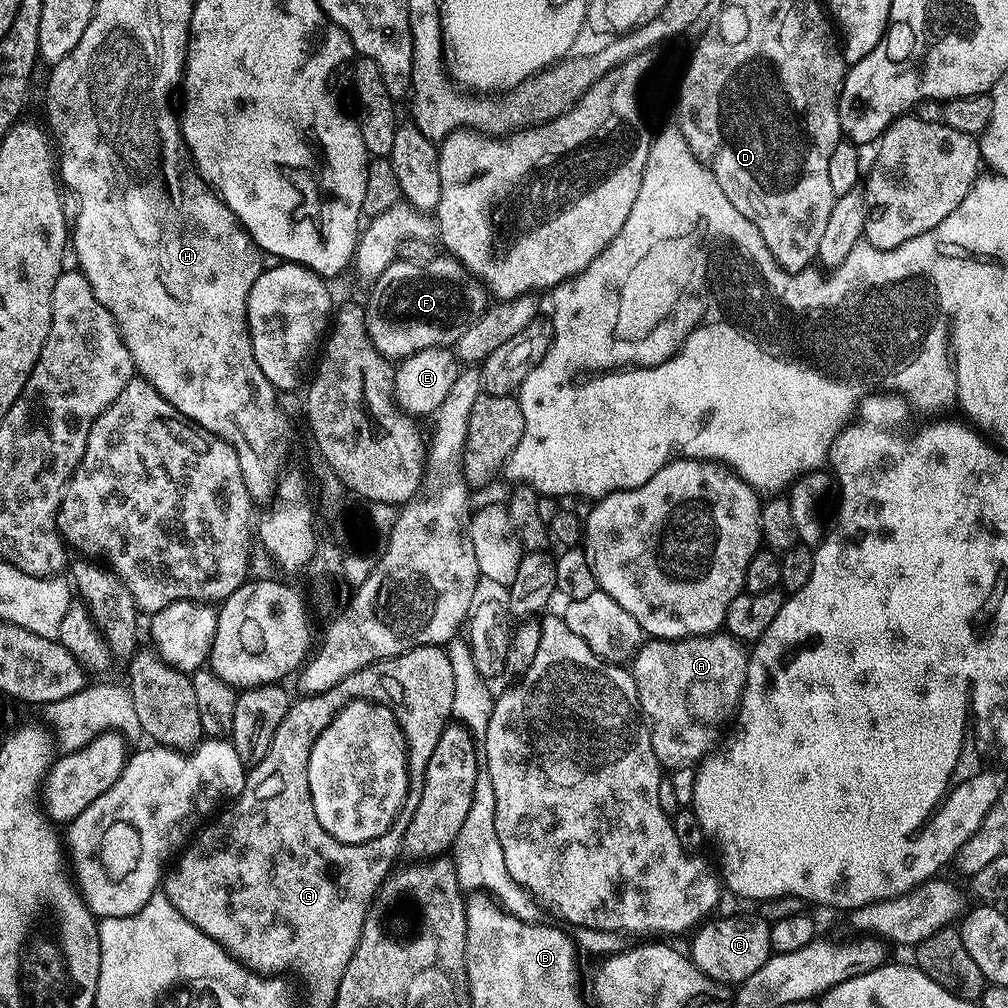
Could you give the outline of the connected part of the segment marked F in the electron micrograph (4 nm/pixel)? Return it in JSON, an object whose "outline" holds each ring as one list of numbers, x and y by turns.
{"outline":[[448,254,437,255,429,264,415,264,398,258,386,266,369,292,372,293,366,299,364,309,368,338,373,347,392,362,431,348,452,348,486,304,486,292,480,282]]}

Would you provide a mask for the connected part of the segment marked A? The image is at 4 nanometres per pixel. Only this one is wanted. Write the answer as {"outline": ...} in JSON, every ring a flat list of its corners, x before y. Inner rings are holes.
{"outline":[[727,634,690,636,686,640,649,639,640,645,630,664,640,699,640,711,652,730,652,745,661,769,688,768,699,765,720,740,724,727,739,713,744,687,748,684,749,653]]}

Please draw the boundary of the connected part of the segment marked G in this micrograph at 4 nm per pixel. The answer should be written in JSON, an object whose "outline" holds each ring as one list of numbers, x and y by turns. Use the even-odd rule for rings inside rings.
{"outline":[[434,644,415,648,389,660,374,662,350,674,350,678,342,678,338,686,330,686,330,690,322,694,303,695,297,704,296,701,289,703,286,718,282,718,282,726,274,730,266,754,257,764,247,769,240,795,211,823,195,833,191,843,167,869,162,880,164,896,170,898,174,910,178,910,178,914,182,914,186,922,198,926,202,934,214,938,214,942,221,944,245,969,256,974,282,974,280,972,286,968,294,968,305,976,313,994,320,996,324,1006,330,1006,336,1001,336,991,342,982,342,974,360,941,364,915,368,913,372,898,380,889,380,883,393,871,397,863,396,855,404,848,404,835,410,826,410,818,414,818,414,810,418,810,418,802,422,802,422,786,426,766,430,766,430,754,434,754,442,730,450,723,453,706,454,666,447,651],[354,700,384,704,393,712,407,748,408,793,400,815,394,818,389,829,380,837,362,844,362,862,368,868,328,870,330,858,318,856,318,844,312,844,318,836,318,830,323,828,311,804,307,764,311,748,319,735]]}

